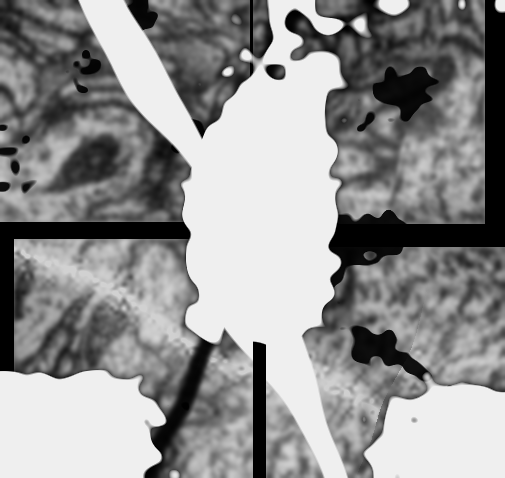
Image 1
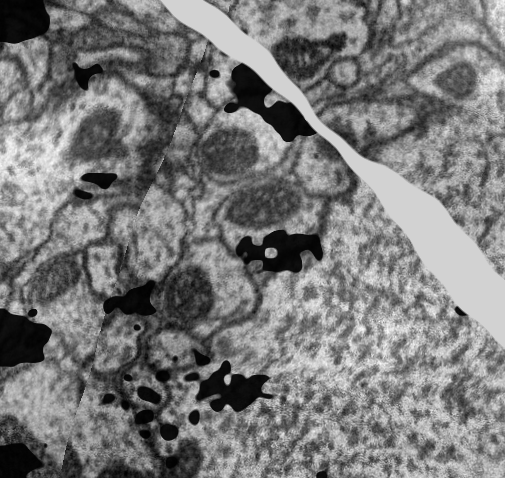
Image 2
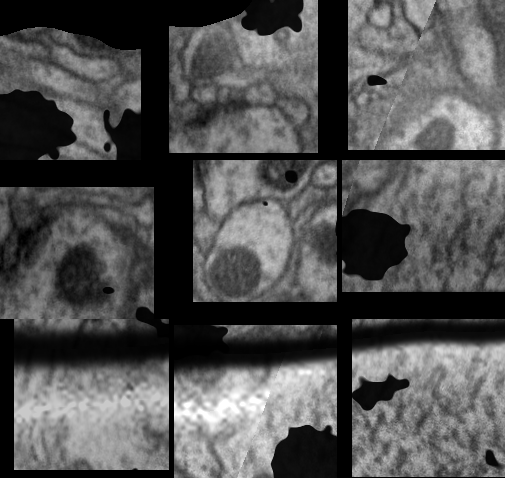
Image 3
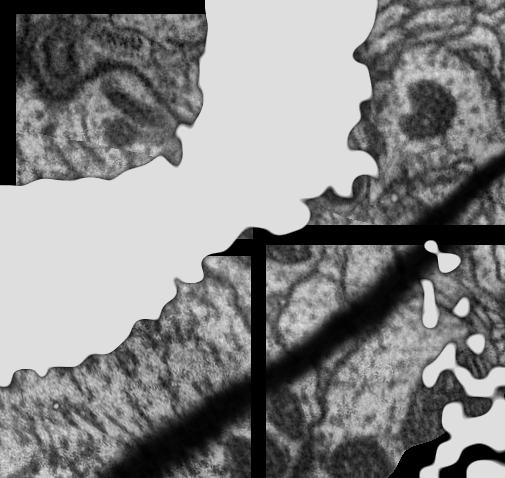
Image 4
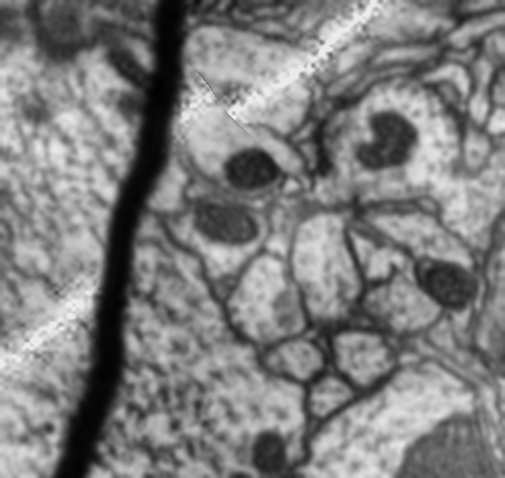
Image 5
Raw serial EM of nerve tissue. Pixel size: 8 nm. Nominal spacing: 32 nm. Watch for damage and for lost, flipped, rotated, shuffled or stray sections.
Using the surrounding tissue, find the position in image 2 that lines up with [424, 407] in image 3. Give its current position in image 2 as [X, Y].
[353, 393]

